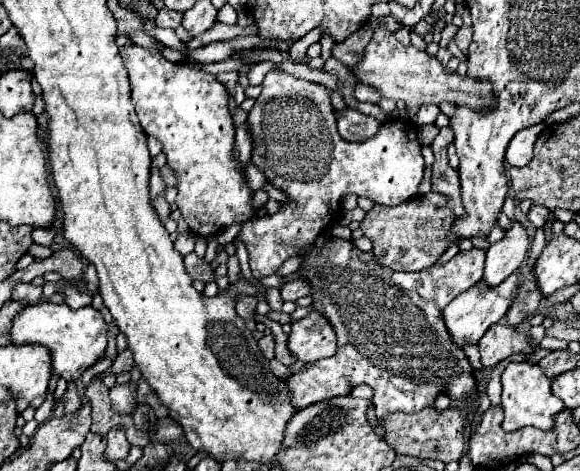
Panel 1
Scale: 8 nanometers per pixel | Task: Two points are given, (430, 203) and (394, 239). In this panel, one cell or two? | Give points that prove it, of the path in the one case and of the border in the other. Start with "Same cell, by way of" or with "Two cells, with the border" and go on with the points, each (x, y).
Same cell, by way of (412, 221)

